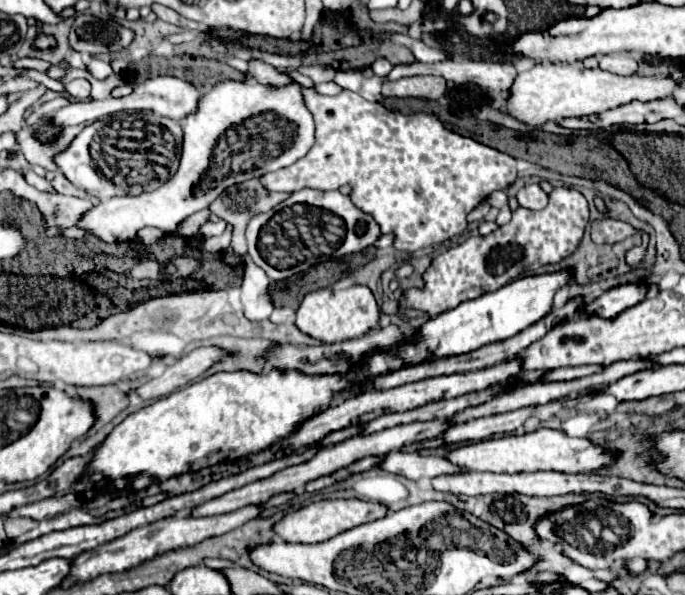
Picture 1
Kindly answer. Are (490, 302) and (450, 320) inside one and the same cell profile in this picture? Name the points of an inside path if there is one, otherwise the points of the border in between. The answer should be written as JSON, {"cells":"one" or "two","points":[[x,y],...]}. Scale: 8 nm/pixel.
{"cells":"one","points":[[470,313]]}

